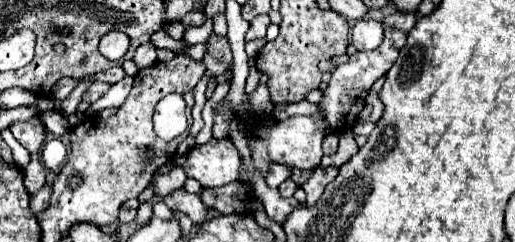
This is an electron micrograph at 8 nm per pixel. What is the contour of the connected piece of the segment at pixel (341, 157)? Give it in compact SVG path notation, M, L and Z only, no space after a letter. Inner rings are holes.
M348 130L346 134L340 134L338 152L332 154L332 156L324 156L324 158L320 160L320 164L318 164L318 168L328 168L328 166L340 168L340 164L344 164L352 154L356 154L356 150L358 150L358 144L356 144L352 132Z

